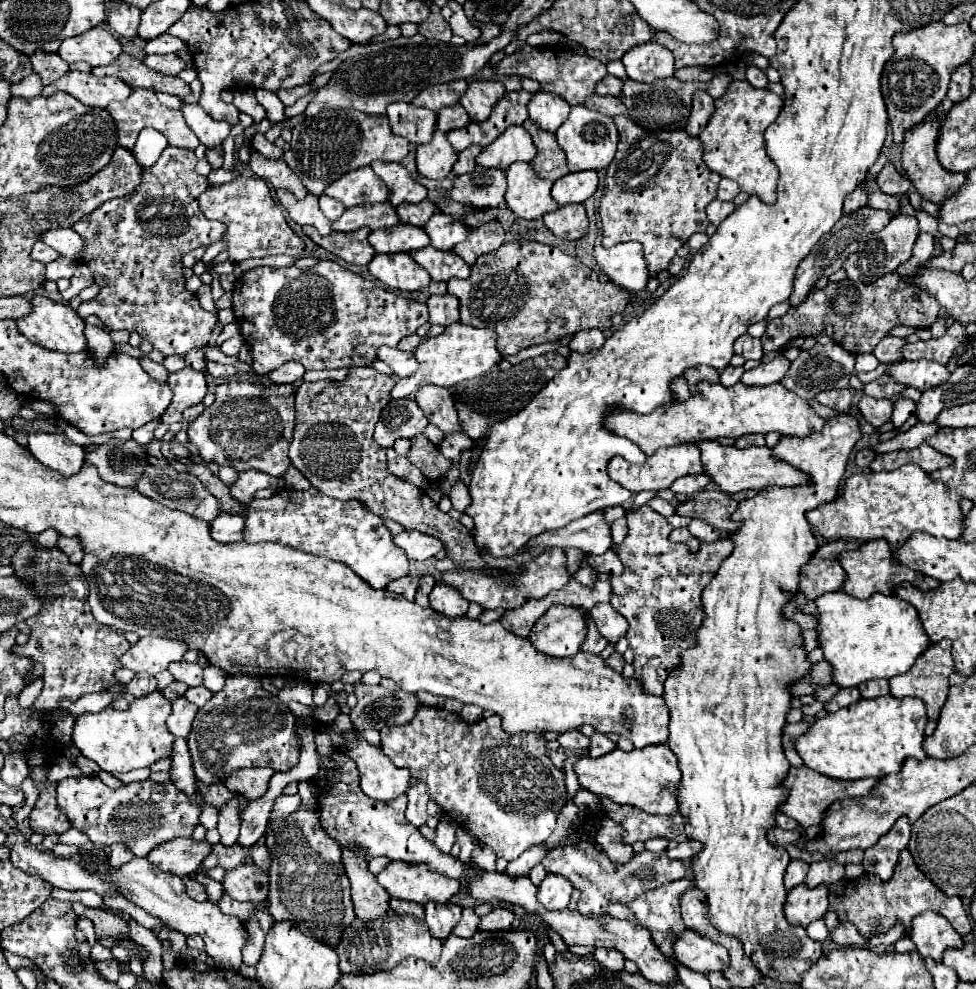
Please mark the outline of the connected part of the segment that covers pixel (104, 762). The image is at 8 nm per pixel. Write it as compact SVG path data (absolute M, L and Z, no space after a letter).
M153 691L145 697L135 699L127 711L117 711L111 705L99 713L85 713L77 717L73 729L73 743L81 749L81 755L93 759L103 771L113 775L127 773L139 767L151 767L159 759L171 755L175 737L167 731L167 717L171 715L171 703Z

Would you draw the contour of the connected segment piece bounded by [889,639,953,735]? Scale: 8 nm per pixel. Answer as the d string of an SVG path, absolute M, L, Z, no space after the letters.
M943 639L939 643L931 643L925 653L919 655L919 661L915 661L913 669L909 669L907 673L899 675L899 677L891 677L889 687L891 687L891 695L893 697L919 697L923 699L925 707L927 707L927 735L931 735L937 727L937 719L941 713L941 707L947 699L947 691L949 691L949 675L953 671L953 657L951 657L951 641Z

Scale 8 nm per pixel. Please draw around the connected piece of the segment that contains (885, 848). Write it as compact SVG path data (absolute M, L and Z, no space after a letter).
M899 817L889 833L885 833L877 845L865 851L863 867L865 873L879 875L881 881L887 881L895 873L895 865L899 861L899 851L907 847L911 837L911 823L907 817Z

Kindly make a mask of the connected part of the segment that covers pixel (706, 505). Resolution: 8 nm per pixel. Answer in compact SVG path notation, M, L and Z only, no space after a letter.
M701 491L693 495L693 499L679 503L675 507L677 515L691 517L691 519L705 519L713 529L721 533L733 533L739 529L739 523L731 521L731 515L735 513L737 503L731 499L731 495L723 491Z

